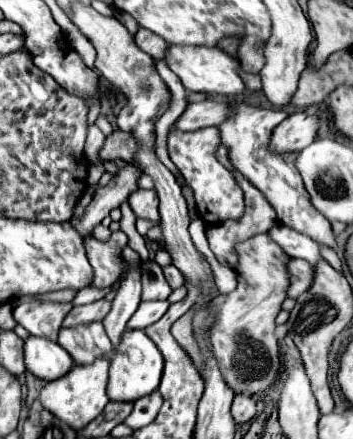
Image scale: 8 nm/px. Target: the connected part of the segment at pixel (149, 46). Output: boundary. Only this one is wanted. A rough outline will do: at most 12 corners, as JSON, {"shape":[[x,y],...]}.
{"shape":[[139,28],[135,42],[153,58],[165,56],[163,38]]}

